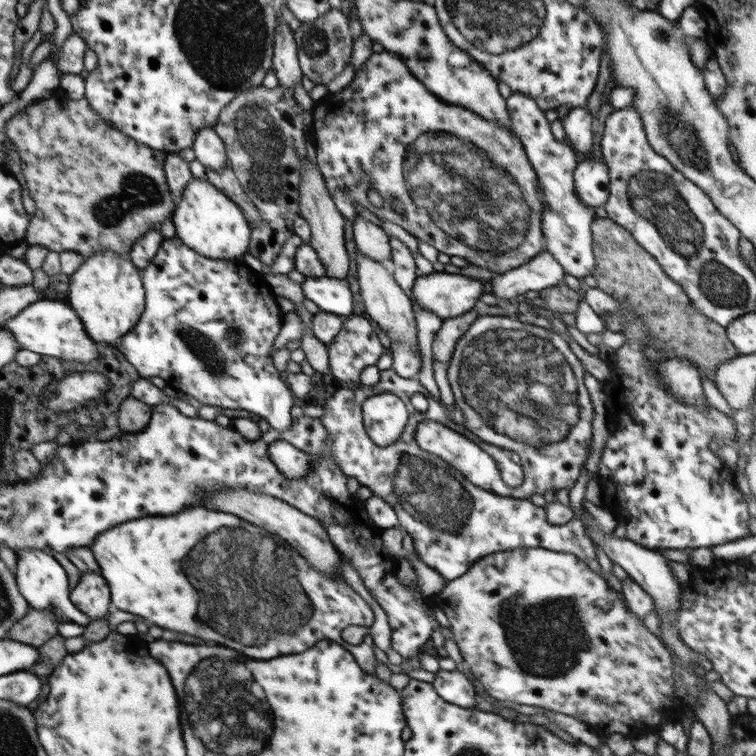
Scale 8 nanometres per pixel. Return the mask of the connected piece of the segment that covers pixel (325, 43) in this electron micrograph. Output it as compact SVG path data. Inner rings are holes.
M330 8L313 21L302 23L293 34L303 75L315 85L328 84L351 60L354 40L349 31L348 21L349 18L343 10Z

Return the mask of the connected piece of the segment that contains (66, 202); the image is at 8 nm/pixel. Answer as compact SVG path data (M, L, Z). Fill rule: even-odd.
M59 92L58 95L51 95L50 97L32 102L32 104L27 105L23 113L13 115L13 118L7 122L5 133L8 139L15 144L20 155L22 174L24 174L24 178L28 184L30 195L36 203L36 212L32 214L31 226L27 234L30 246L39 244L40 246L49 248L49 250L54 250L54 252L72 251L81 254L84 258L90 257L98 251L113 250L120 254L122 258L128 259L132 245L141 237L141 234L148 232L148 229L160 229L161 224L168 217L171 218L172 212L175 210L177 204L176 197L170 193L164 174L167 154L164 151L153 150L146 146L146 144L138 143L127 135L120 133L110 123L102 121L100 116L92 110L88 99L85 97L79 100L73 100L67 97L65 92Z

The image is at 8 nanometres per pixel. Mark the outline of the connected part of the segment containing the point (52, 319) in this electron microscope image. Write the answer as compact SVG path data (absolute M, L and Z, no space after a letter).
M42 298L29 304L20 314L7 320L1 329L10 329L19 346L36 354L74 360L76 362L88 362L99 358L98 344L83 327L83 322L78 318L76 311L63 300L50 300Z

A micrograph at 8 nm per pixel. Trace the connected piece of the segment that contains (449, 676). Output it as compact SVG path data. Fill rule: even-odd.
M440 670L432 682L434 690L446 701L462 708L475 708L476 695L473 684L459 671Z

